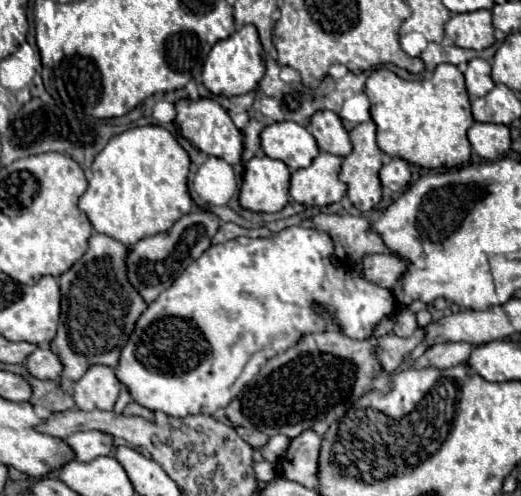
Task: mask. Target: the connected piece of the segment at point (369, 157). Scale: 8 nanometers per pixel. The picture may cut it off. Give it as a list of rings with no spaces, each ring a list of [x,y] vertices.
[[[363,122],[355,126],[351,132],[351,144],[353,150],[349,156],[343,158],[343,166],[339,172],[339,180],[347,186],[347,198],[353,202],[353,206],[361,212],[367,212],[375,208],[381,200],[381,182],[379,182],[379,168],[383,166],[383,152],[375,144],[375,122]]]

